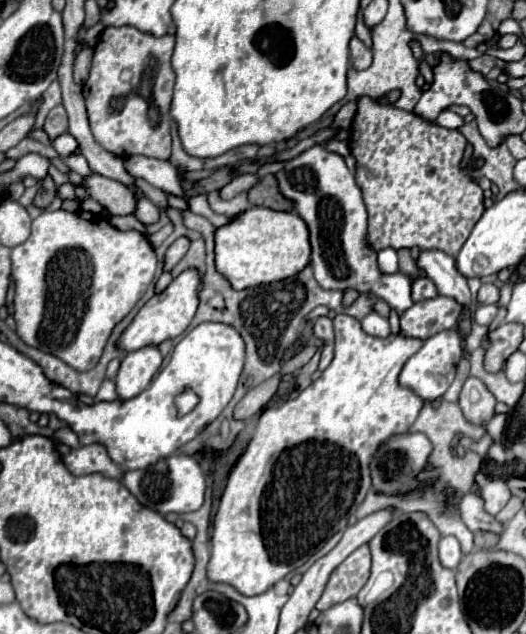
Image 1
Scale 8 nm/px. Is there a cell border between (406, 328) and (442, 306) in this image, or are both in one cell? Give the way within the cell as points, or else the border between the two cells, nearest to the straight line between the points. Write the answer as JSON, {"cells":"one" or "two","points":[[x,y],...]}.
{"cells":"one","points":[[425,318]]}

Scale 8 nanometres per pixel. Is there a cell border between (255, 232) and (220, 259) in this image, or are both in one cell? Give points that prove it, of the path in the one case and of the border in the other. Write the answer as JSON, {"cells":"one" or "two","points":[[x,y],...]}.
{"cells":"one","points":[[242,244]]}

